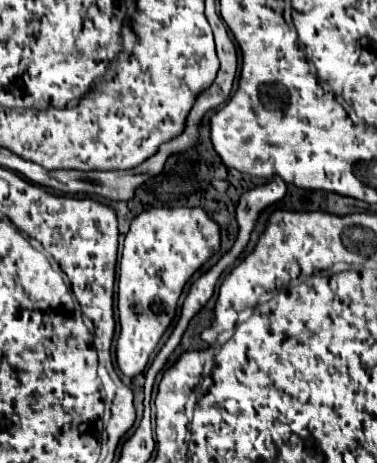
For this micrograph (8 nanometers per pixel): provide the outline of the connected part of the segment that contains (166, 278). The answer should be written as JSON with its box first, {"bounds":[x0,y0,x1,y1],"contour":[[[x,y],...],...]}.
{"bounds":[117,208,221,378],"contour":[[[151,208],[141,212],[125,236],[125,248],[119,266],[119,292],[117,310],[121,332],[117,338],[117,366],[127,376],[133,378],[141,374],[149,362],[149,356],[157,348],[161,336],[177,316],[179,296],[189,282],[189,278],[221,248],[221,228],[213,222],[203,208]]]}

